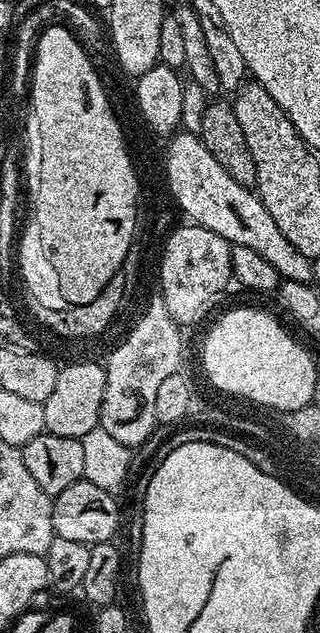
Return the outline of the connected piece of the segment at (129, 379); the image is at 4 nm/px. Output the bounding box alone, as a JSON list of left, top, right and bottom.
[99,301,184,448]

